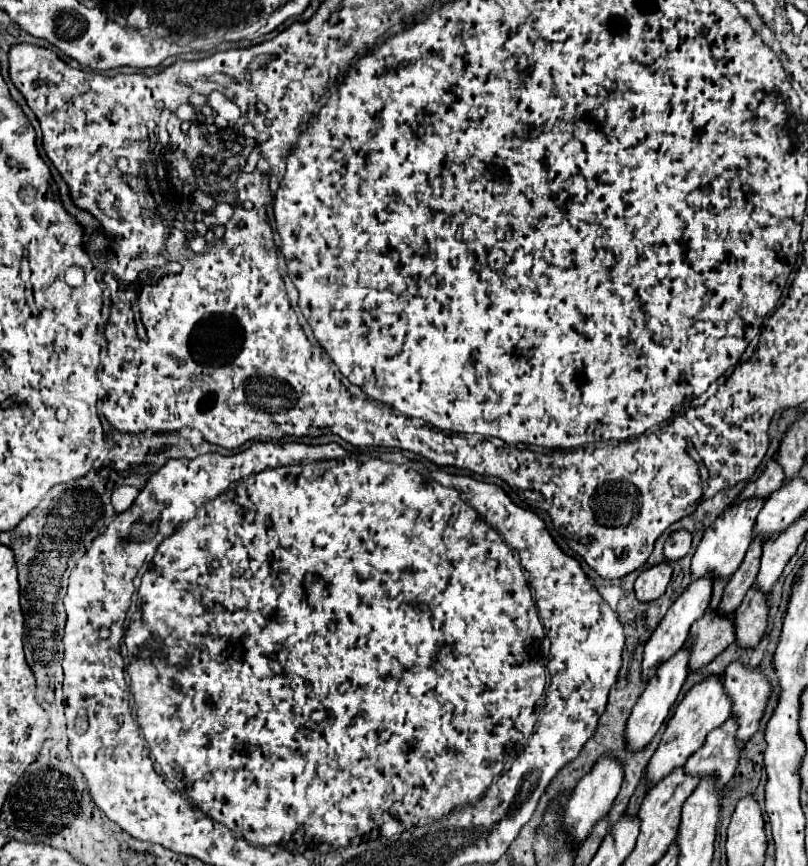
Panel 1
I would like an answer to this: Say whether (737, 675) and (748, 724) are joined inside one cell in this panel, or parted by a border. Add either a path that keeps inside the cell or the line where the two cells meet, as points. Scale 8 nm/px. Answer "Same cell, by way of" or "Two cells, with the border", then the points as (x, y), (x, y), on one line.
Same cell, by way of (749, 687)

